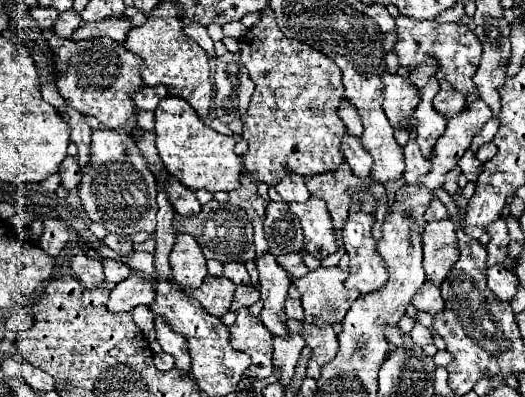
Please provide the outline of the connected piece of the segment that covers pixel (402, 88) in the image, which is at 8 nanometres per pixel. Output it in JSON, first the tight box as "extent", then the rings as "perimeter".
{"extent":[382,71,420,138],"perimeter":[[[384,71],[384,101],[382,109],[394,129],[406,129],[411,138],[416,137],[416,121],[412,113],[420,101],[414,87],[410,87],[400,75],[390,75]]]}

